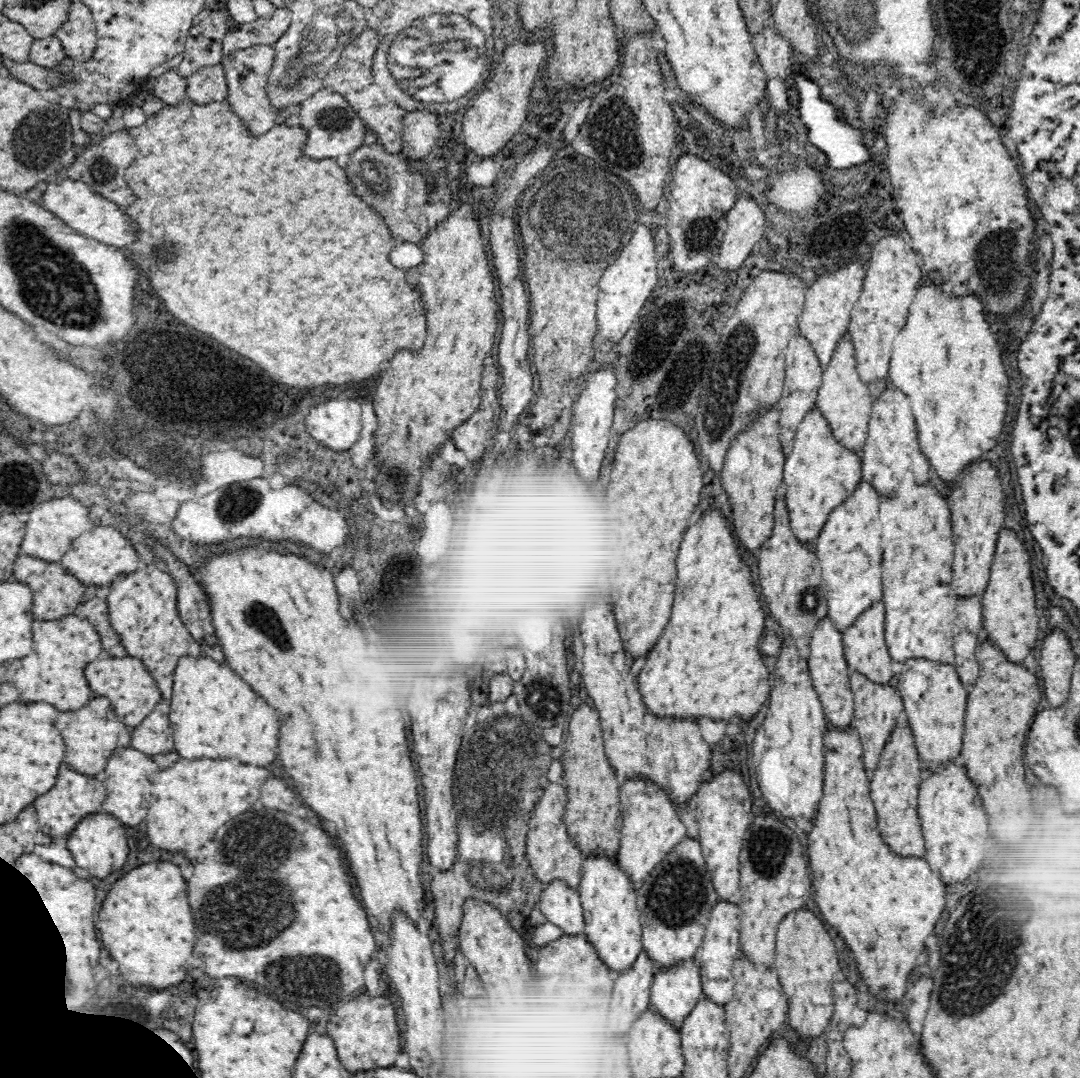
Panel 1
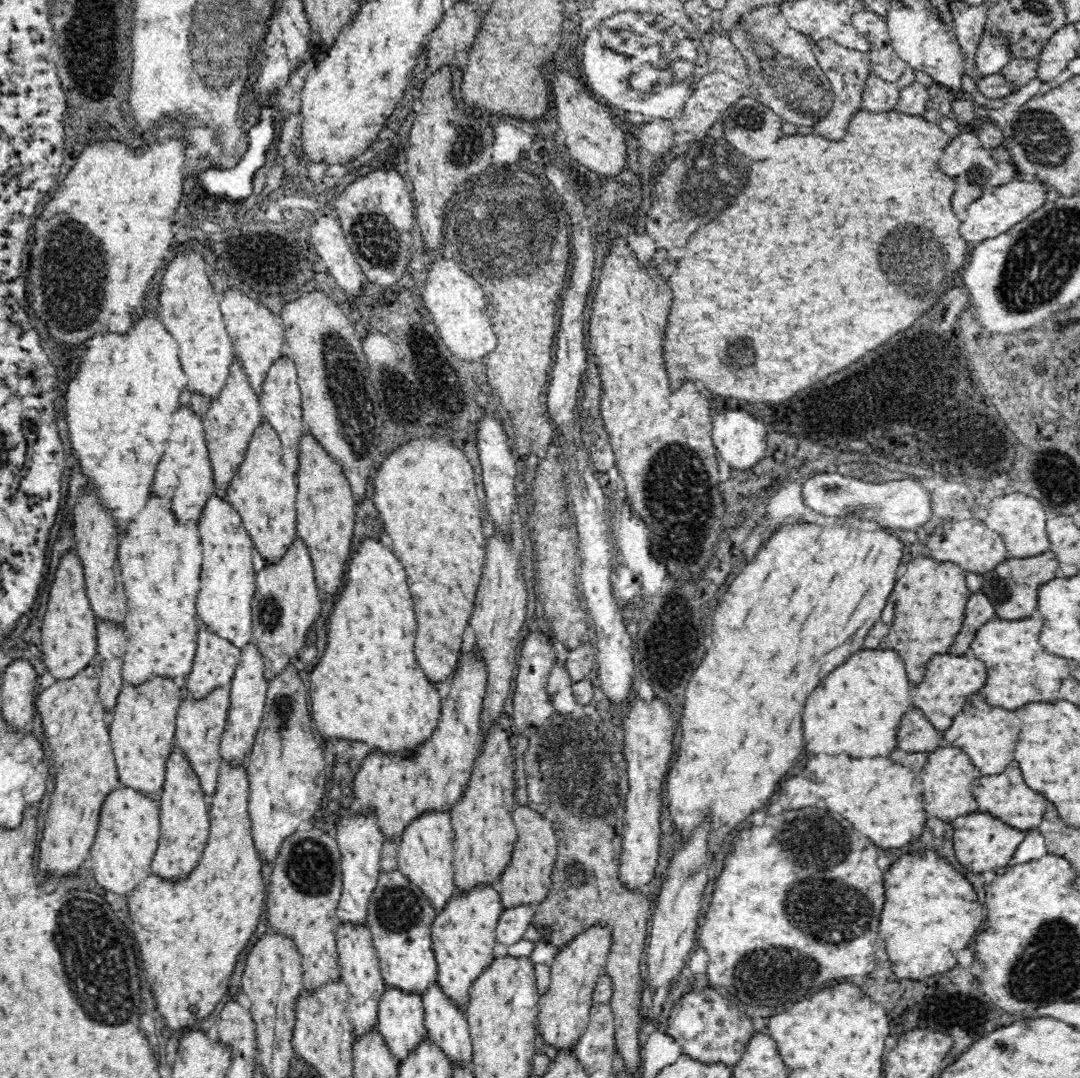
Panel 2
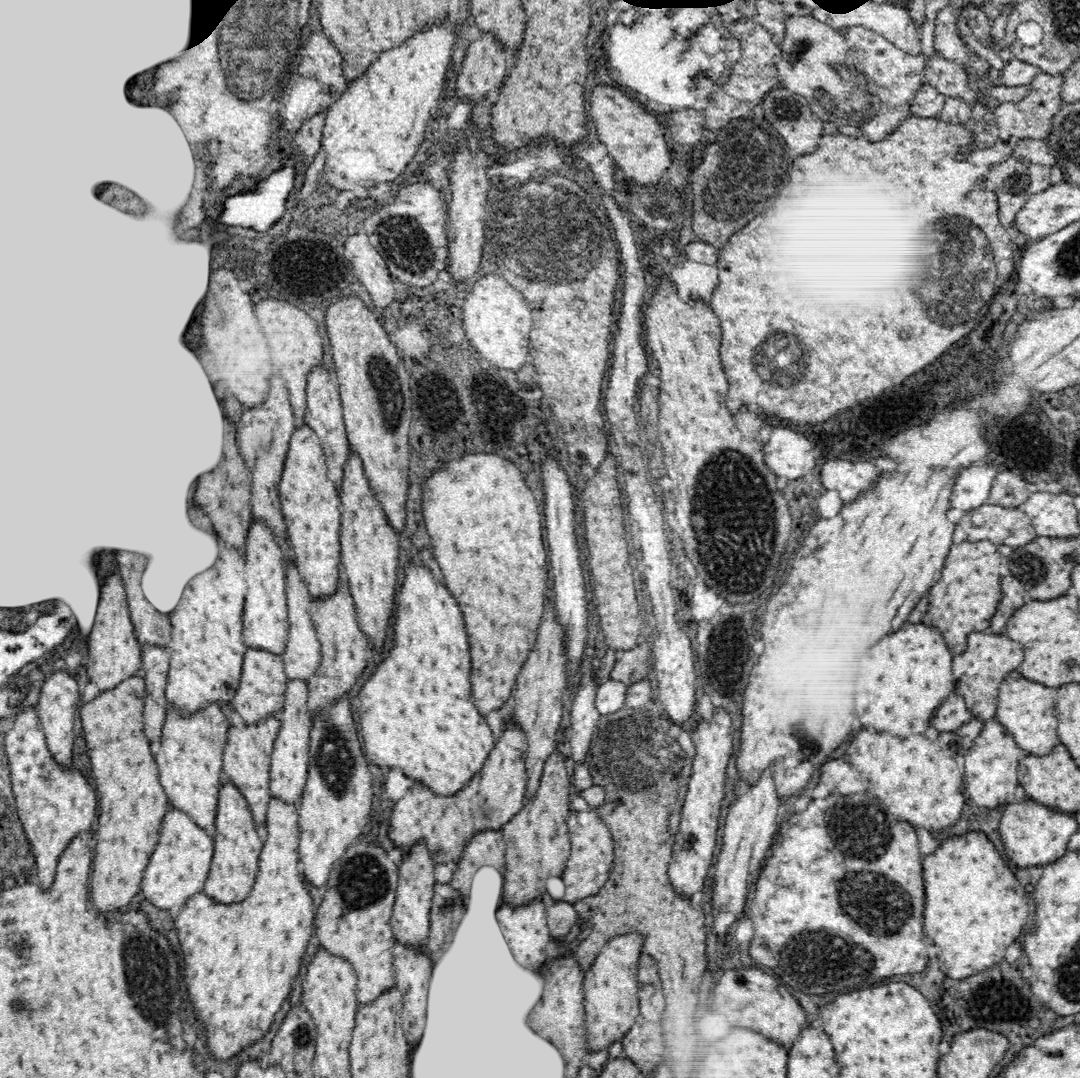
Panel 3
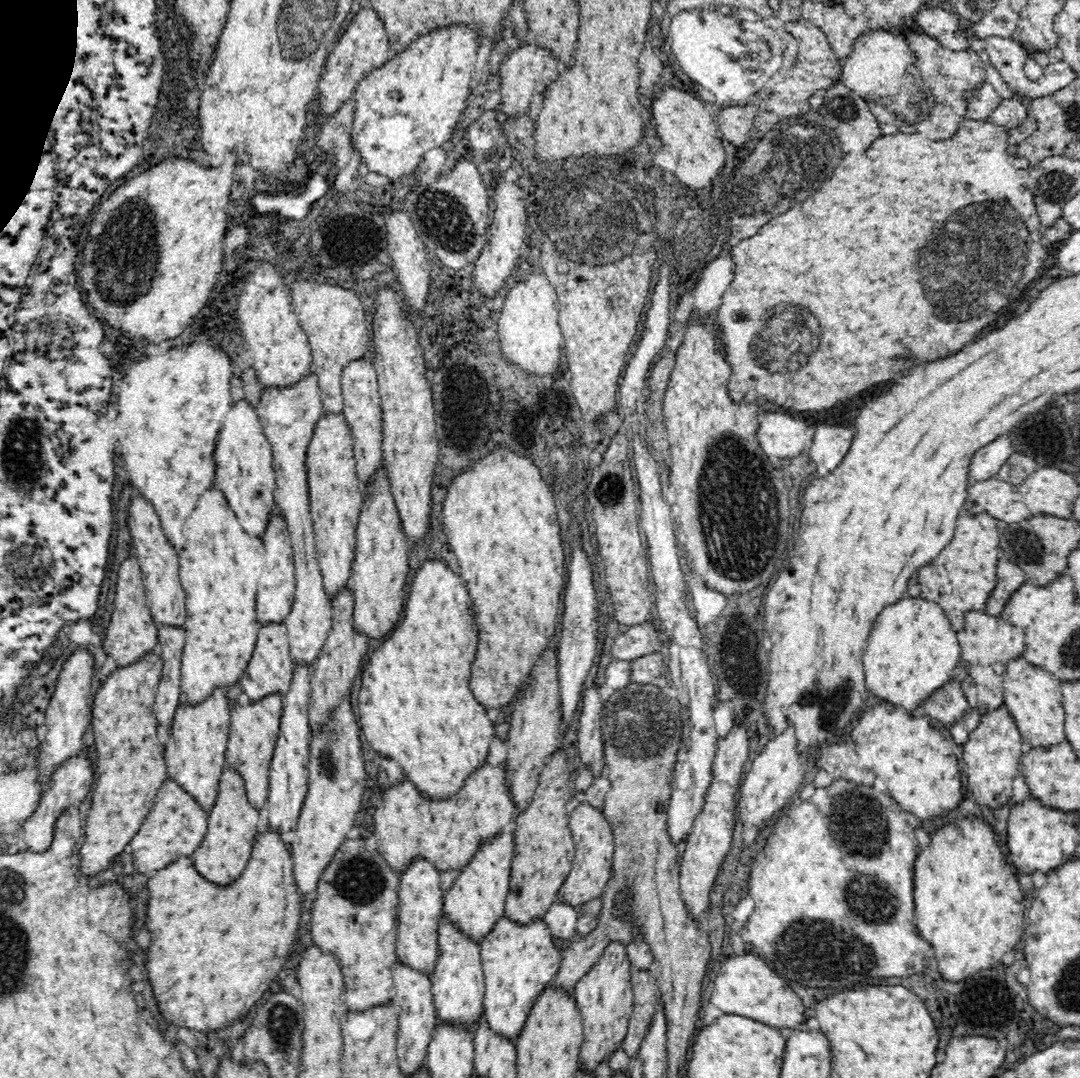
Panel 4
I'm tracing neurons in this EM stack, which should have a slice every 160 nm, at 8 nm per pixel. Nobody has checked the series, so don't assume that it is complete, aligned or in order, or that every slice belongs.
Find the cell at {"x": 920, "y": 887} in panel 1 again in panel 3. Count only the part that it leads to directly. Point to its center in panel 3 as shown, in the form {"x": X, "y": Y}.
{"x": 241, "y": 957}

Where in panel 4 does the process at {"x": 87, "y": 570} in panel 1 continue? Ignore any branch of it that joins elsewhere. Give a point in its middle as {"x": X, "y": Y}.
{"x": 1002, "y": 500}

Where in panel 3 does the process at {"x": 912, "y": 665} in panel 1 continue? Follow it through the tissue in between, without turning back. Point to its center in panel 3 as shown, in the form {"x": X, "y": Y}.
{"x": 190, "y": 762}

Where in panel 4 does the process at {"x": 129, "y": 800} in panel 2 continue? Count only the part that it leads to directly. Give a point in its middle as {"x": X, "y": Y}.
{"x": 178, "y": 823}

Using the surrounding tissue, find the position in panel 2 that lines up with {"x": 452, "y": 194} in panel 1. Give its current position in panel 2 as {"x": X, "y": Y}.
{"x": 627, "y": 194}

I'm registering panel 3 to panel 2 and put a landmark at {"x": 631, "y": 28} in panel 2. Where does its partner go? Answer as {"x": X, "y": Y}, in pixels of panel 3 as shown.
{"x": 659, "y": 13}

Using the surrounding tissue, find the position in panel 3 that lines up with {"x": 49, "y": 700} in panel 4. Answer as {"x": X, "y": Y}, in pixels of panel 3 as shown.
{"x": 32, "y": 749}

